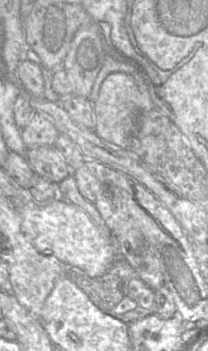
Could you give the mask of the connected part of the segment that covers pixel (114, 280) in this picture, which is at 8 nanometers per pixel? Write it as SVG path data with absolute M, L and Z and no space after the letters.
M117 257L109 270L98 277L87 275L82 269L58 261L64 269L64 275L80 288L104 313L126 324L156 313L154 290L151 289L124 258Z

